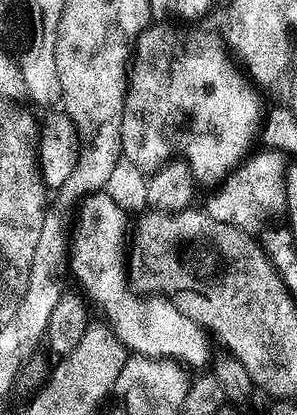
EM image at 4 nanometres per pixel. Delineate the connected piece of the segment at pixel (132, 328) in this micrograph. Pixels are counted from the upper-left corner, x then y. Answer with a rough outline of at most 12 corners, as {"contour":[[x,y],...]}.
{"contour":[[86,194],[70,269],[141,357],[202,368],[213,345],[164,297],[130,290],[125,210]]}

